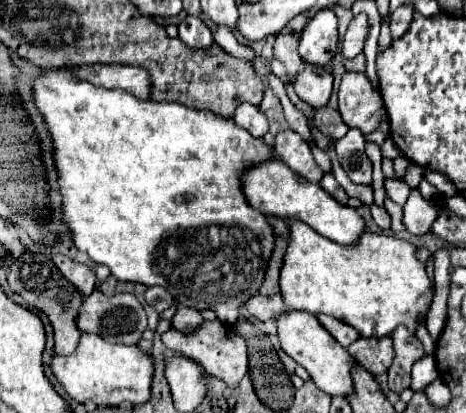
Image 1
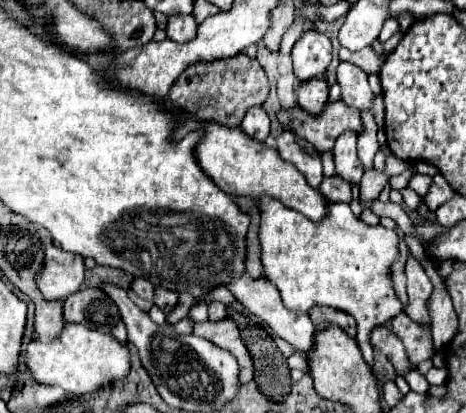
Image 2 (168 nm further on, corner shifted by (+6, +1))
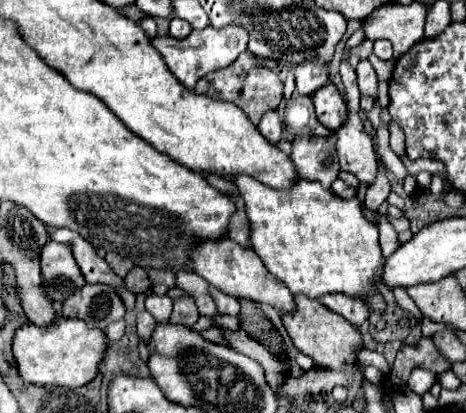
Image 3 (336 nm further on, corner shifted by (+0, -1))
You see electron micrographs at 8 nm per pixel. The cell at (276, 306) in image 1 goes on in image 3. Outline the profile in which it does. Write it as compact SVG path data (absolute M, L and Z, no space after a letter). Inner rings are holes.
M183 296L183 298L177 298L173 302L173 312L171 312L171 318L169 318L171 324L181 324L181 326L191 328L198 318L199 312L195 300L191 296Z

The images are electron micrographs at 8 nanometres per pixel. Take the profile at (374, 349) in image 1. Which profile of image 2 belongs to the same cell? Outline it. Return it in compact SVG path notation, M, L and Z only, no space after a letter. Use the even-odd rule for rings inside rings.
M385 326L373 328L369 344L373 346L373 350L379 350L381 354L385 354L399 374L405 374L407 370L413 368L413 366L409 366L409 362L405 358L405 348L401 346L401 340L389 328L385 328Z

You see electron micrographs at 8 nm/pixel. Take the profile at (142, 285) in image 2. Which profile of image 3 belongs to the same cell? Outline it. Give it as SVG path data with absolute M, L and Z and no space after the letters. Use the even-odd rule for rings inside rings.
M135 266L135 268L125 276L125 286L127 286L127 290L133 292L133 294L143 294L143 292L151 286L151 282L149 282L149 278L147 278L147 272L145 272L143 268Z

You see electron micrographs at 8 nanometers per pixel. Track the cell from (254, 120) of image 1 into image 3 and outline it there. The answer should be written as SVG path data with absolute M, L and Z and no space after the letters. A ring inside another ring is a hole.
M267 112L261 122L259 122L259 132L271 142L271 144L277 144L279 138L281 138L281 132L283 132L283 120L279 116L279 112Z

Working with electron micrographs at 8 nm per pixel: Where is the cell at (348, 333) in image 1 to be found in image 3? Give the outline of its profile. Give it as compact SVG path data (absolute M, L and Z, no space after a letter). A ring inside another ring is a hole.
M337 292L337 294L325 294L325 296L321 296L319 302L325 304L327 308L331 308L333 312L341 314L353 326L357 326L357 324L361 324L361 322L365 322L369 318L369 308L357 296L349 296L349 294Z

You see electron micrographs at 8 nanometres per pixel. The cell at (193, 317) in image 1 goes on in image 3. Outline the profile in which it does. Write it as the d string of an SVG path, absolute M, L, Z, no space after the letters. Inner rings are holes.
M147 270L149 280L153 284L155 294L167 294L169 288L175 286L175 274L171 270Z

